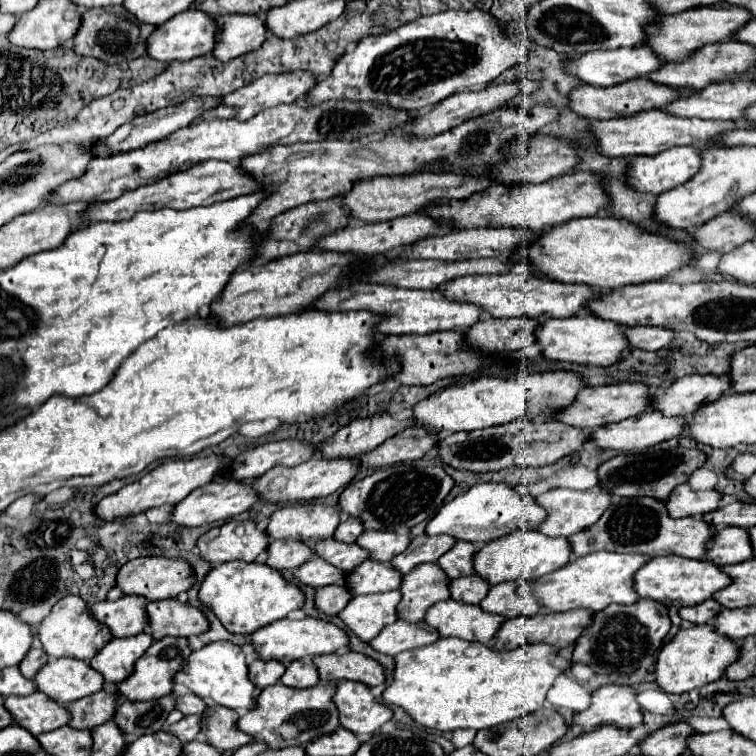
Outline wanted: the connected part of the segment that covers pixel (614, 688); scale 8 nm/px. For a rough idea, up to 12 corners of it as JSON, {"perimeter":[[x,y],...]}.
{"perimeter":[[627,684],[593,692],[577,712],[585,732],[603,724],[643,724],[637,692]]}

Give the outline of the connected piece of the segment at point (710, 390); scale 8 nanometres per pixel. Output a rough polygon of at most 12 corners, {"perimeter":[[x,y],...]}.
{"perimeter":[[693,374],[655,392],[653,408],[691,416],[731,390],[729,376]]}

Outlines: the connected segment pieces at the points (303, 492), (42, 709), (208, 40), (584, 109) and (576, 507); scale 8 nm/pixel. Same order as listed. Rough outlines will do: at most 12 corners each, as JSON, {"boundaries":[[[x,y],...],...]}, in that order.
{"boundaries":[[[315,456],[255,478],[265,502],[311,502],[351,484],[357,458]],[[43,692],[9,696],[15,724],[33,736],[61,728],[69,710]],[[189,8],[147,40],[155,60],[191,60],[213,50],[217,22]],[[645,78],[611,88],[581,84],[567,106],[607,120],[661,108],[679,90]],[[603,486],[557,488],[537,496],[547,536],[593,526],[611,506]]]}

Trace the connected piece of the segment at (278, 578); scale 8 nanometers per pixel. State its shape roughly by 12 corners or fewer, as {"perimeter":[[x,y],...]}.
{"perimeter":[[263,562],[215,566],[199,590],[233,634],[303,608]]}

